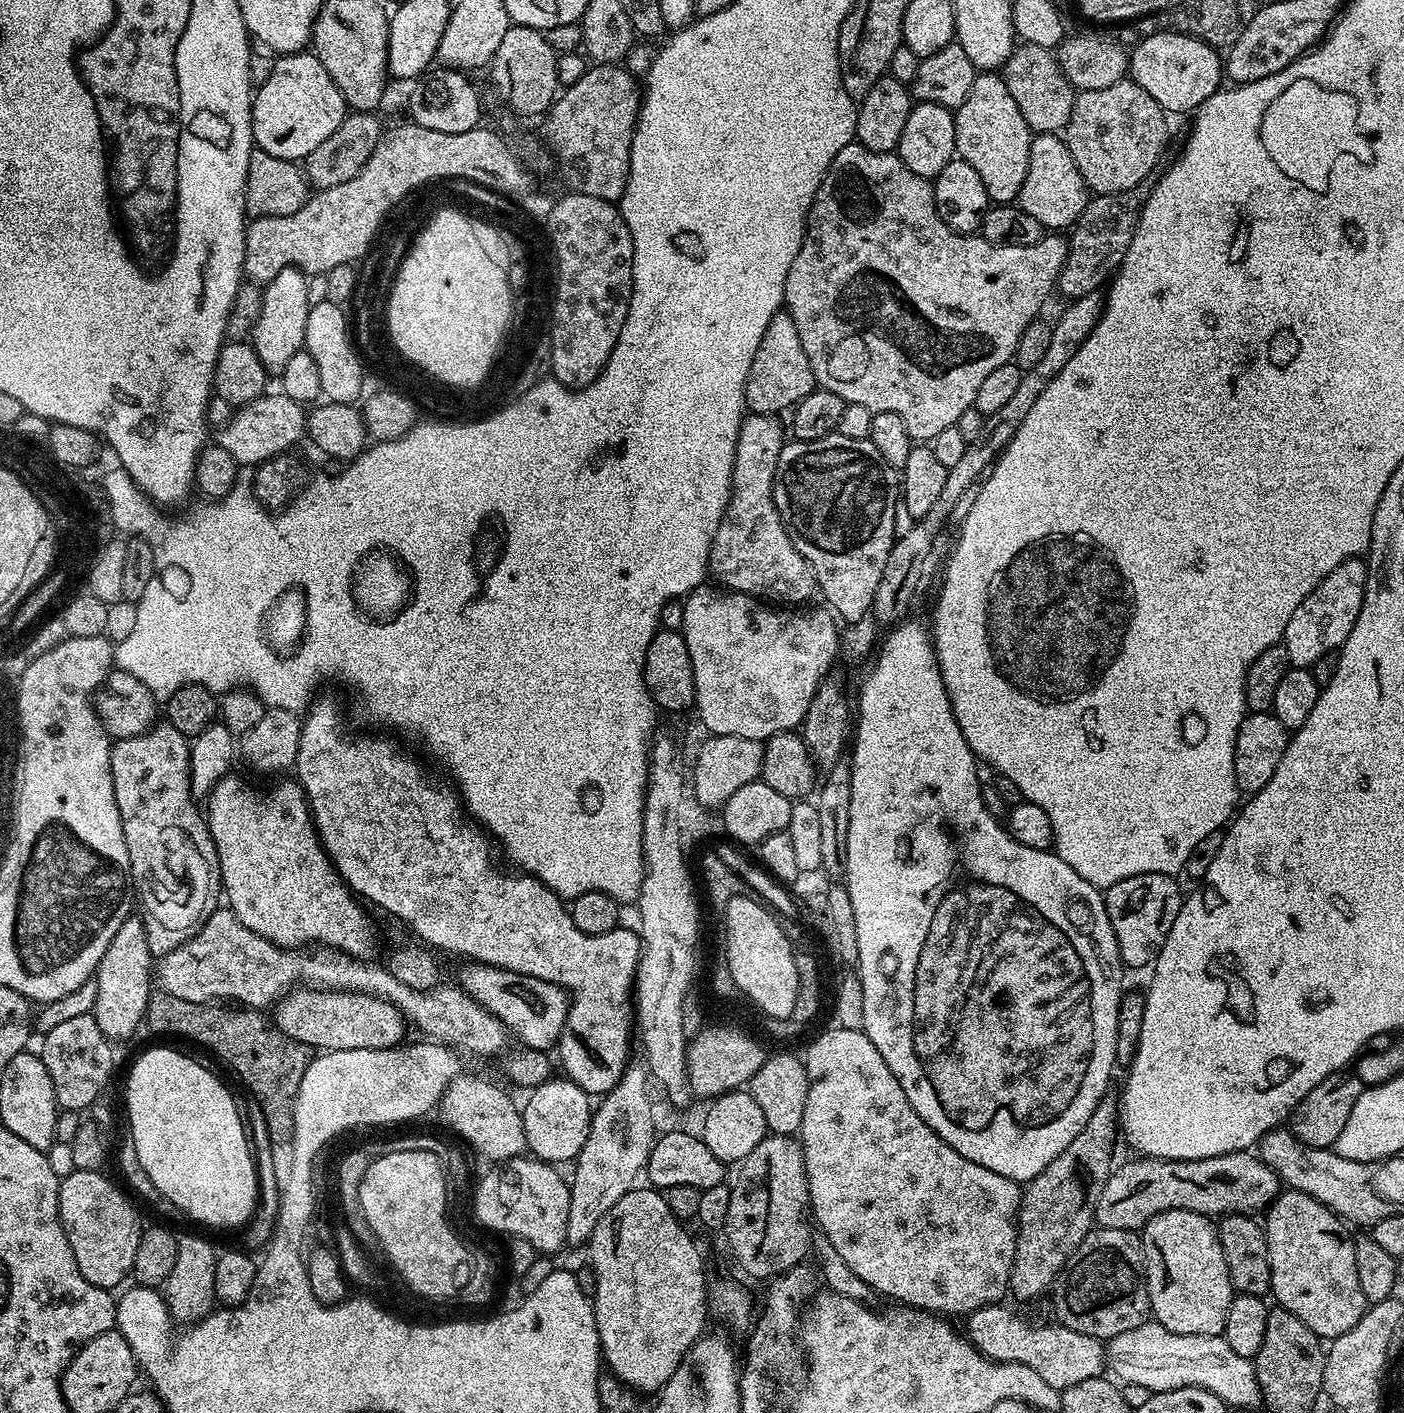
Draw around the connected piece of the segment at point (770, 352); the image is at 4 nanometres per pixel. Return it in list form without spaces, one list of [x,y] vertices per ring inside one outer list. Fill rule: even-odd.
[[[779,310],[772,317],[766,333],[755,351],[754,361],[750,366],[750,374],[747,375],[745,384],[745,407],[756,414],[776,414],[785,409],[791,409],[798,401],[814,392],[817,388],[816,376],[810,366],[806,352],[802,349],[802,342],[798,336],[797,324],[786,310]]]

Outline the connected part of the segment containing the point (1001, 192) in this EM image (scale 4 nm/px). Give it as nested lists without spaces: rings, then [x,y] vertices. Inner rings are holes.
[[[992,70],[977,75],[974,86],[970,86],[970,94],[966,94],[966,102],[955,109],[954,115],[956,156],[974,166],[993,205],[1013,203],[1026,178],[1034,133],[1026,118],[1022,118],[1022,110],[1018,110],[1014,98],[1010,98],[1003,75]]]

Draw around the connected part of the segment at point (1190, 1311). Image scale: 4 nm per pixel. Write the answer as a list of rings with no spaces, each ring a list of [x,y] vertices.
[[[1170,1210],[1158,1214],[1154,1218],[1150,1218],[1148,1223],[1142,1229],[1142,1243],[1144,1245],[1144,1273],[1148,1279],[1148,1297],[1152,1303],[1152,1316],[1155,1323],[1161,1324],[1166,1330],[1170,1330],[1179,1336],[1218,1336],[1221,1335],[1226,1326],[1226,1314],[1228,1307],[1232,1305],[1234,1299],[1234,1289],[1232,1279],[1228,1273],[1226,1266],[1226,1258],[1222,1254],[1222,1246],[1220,1245],[1220,1234],[1217,1225],[1211,1219],[1197,1212],[1190,1210]]]

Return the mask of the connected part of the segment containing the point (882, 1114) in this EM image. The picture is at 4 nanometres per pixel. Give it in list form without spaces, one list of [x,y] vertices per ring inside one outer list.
[[[833,1026],[826,1027],[821,1036],[816,1036],[812,1040],[812,1045],[808,1048],[808,1053],[803,1053],[802,1059],[804,1068],[808,1072],[808,1093],[806,1094],[806,1114],[802,1114],[802,1126],[798,1133],[798,1139],[804,1150],[804,1165],[806,1166],[806,1174],[808,1175],[808,1199],[810,1201],[810,1212],[816,1215],[816,1220],[820,1223],[819,1231],[826,1238],[830,1238],[830,1242],[834,1246],[834,1250],[838,1250],[838,1254],[842,1254],[842,1262],[846,1262],[846,1266],[850,1266],[850,1270],[854,1270],[854,1274],[858,1274],[858,1278],[862,1278],[862,1282],[866,1282],[872,1288],[873,1293],[889,1296],[889,1301],[895,1302],[900,1306],[910,1308],[918,1308],[933,1314],[948,1314],[944,1312],[961,1312],[967,1314],[977,1312],[979,1308],[984,1308],[988,1304],[994,1304],[1003,1301],[1005,1292],[1009,1291],[1008,1283],[1010,1282],[1010,1270],[1014,1266],[1014,1250],[1016,1249],[1016,1218],[1020,1210],[1020,1197],[1022,1188],[1017,1181],[1010,1178],[1002,1178],[1002,1174],[994,1174],[994,1170],[986,1170],[986,1166],[978,1166],[978,1162],[970,1162],[970,1158],[962,1158],[962,1154],[958,1154],[958,1150],[951,1148],[944,1139],[930,1126],[926,1126],[926,1122],[922,1122],[920,1115],[912,1109],[910,1102],[906,1098],[906,1094],[902,1090],[902,1086],[898,1082],[896,1075],[890,1070],[890,1066],[886,1066],[886,1062],[882,1058],[882,1054],[878,1054],[878,1046],[874,1046],[874,1042],[870,1042],[870,1038],[863,1030],[858,1029],[840,1029]]]

